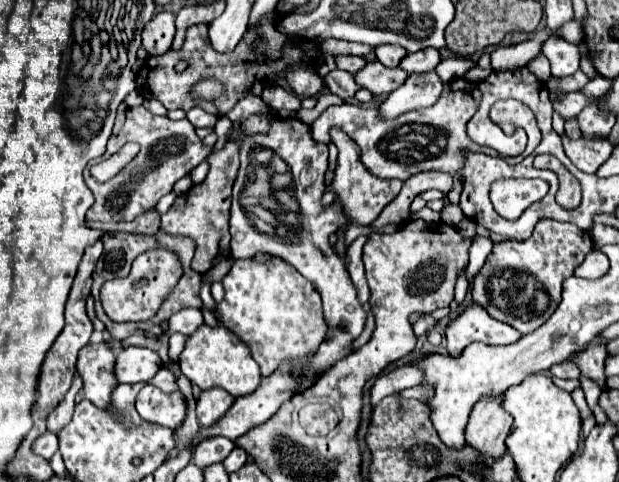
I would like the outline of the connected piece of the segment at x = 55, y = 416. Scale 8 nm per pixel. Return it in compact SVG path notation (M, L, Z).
M75 378L69 392L65 394L65 400L49 414L49 420L47 420L47 430L51 432L59 432L65 424L69 424L71 416L73 416L73 410L75 410L75 396L77 392L83 388L83 380L81 378Z

